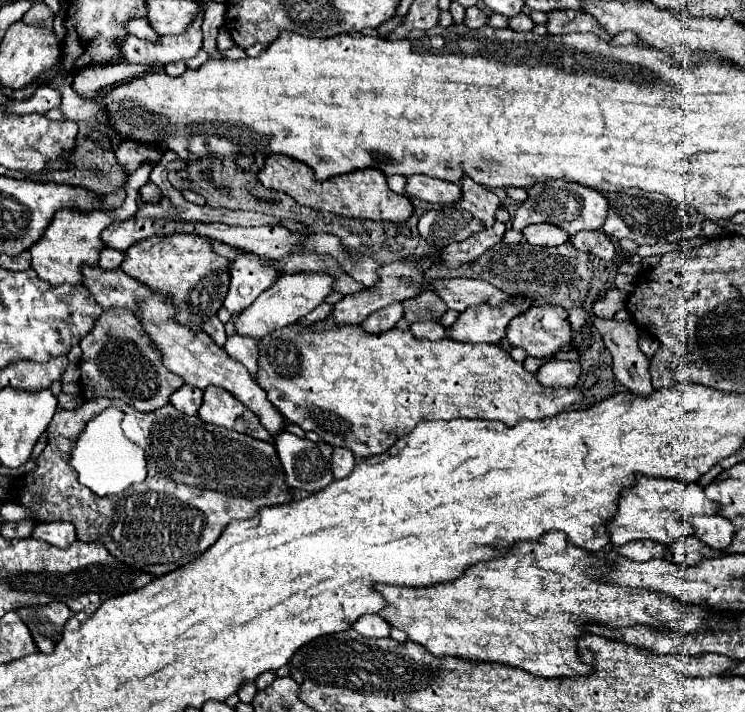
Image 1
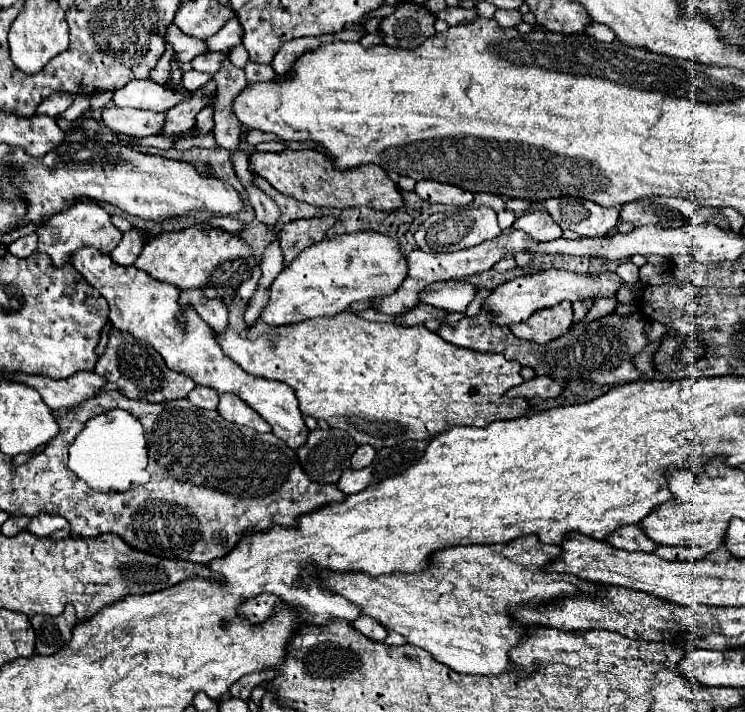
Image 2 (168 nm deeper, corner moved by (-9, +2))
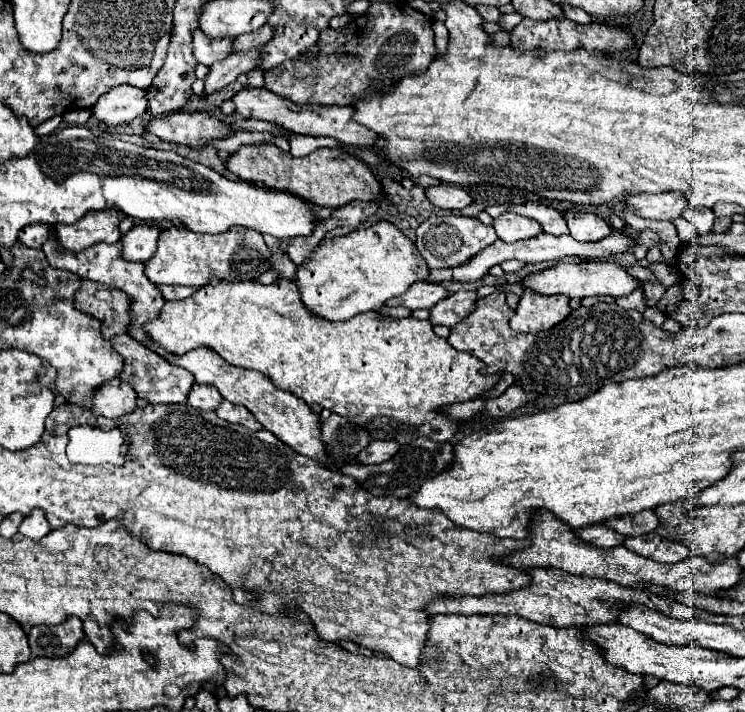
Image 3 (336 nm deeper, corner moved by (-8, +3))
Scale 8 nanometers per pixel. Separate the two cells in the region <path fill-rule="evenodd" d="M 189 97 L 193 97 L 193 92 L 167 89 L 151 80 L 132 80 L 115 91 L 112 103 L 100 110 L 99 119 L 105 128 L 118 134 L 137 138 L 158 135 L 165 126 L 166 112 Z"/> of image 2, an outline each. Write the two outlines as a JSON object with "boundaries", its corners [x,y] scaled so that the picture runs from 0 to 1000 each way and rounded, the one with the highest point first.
{"boundaries":[[[[177,112],[154,128],[149,143],[164,152],[221,159],[254,136],[259,136],[259,129],[224,125],[203,112]]],[[[152,145],[138,150],[133,162],[141,180],[184,194],[216,188],[224,167],[223,157],[164,152]]]]}

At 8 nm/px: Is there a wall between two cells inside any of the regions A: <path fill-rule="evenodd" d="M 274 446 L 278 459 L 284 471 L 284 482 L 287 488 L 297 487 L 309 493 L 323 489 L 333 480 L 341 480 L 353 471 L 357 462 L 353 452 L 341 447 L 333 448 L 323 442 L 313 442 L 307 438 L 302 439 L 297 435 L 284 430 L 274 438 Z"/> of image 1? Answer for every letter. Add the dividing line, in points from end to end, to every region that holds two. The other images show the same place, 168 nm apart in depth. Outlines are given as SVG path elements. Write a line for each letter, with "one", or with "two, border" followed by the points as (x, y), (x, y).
A: two, border (334, 448), (331, 451), (330, 458), (330, 470), (334, 479)

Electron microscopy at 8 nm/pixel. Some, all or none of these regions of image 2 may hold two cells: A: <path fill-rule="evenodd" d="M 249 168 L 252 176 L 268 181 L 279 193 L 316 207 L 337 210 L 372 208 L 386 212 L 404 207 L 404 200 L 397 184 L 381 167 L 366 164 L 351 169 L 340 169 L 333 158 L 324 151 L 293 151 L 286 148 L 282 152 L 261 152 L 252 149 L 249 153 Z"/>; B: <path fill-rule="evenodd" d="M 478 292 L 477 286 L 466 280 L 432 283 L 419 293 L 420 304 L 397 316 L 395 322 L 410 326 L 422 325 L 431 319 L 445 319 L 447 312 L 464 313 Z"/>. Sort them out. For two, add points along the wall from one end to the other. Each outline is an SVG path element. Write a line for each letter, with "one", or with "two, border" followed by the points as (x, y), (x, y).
A: one
B: two, border (420, 303), (429, 304), (446, 312)

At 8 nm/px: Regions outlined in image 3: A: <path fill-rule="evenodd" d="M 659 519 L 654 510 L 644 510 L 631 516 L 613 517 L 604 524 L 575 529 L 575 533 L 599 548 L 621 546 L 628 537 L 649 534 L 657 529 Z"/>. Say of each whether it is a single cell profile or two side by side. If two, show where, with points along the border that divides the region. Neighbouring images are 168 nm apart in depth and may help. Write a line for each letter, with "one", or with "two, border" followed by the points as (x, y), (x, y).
A: two, border (605, 523), (606, 526), (627, 537)

